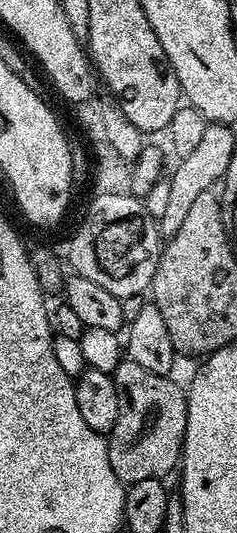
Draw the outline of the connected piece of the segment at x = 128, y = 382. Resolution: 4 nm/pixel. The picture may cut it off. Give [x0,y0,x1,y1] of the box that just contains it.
[108,359,187,487]

